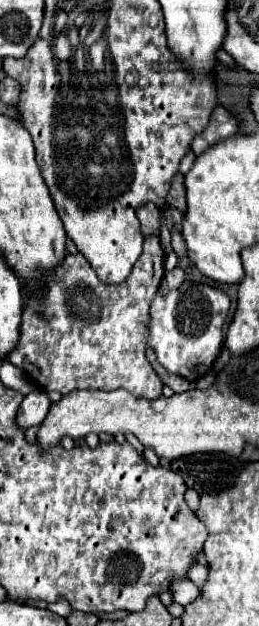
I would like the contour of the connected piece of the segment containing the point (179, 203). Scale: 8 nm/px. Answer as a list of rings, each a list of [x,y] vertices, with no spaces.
[[[182,173],[174,175],[174,181],[170,185],[170,195],[166,195],[166,203],[170,207],[176,207],[178,211],[184,213],[187,209],[186,191],[184,191],[184,183],[182,183]]]

